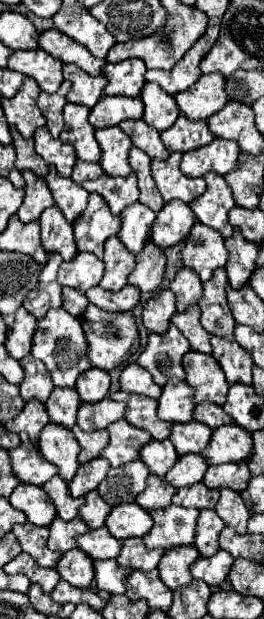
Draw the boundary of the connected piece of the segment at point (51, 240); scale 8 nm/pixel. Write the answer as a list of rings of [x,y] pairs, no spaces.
[[[59,206],[43,210],[41,218],[41,244],[47,252],[59,252],[63,260],[71,260],[77,254],[73,240],[73,226],[65,220]]]

